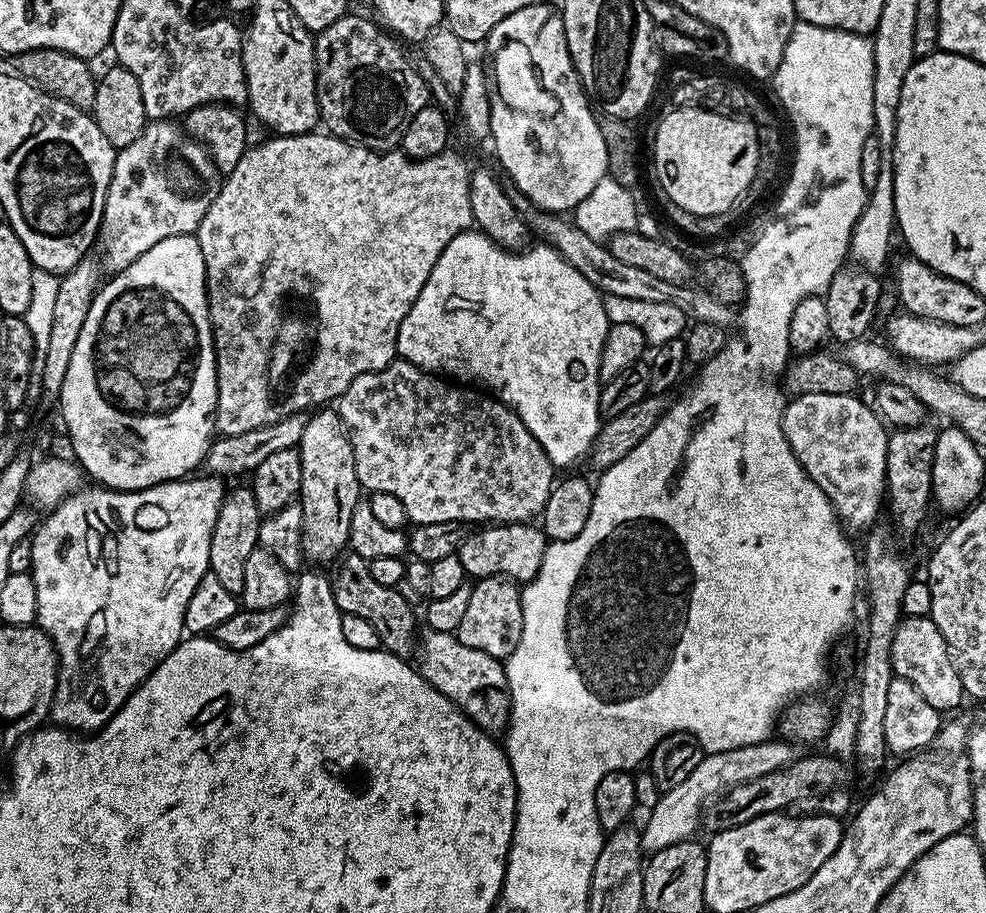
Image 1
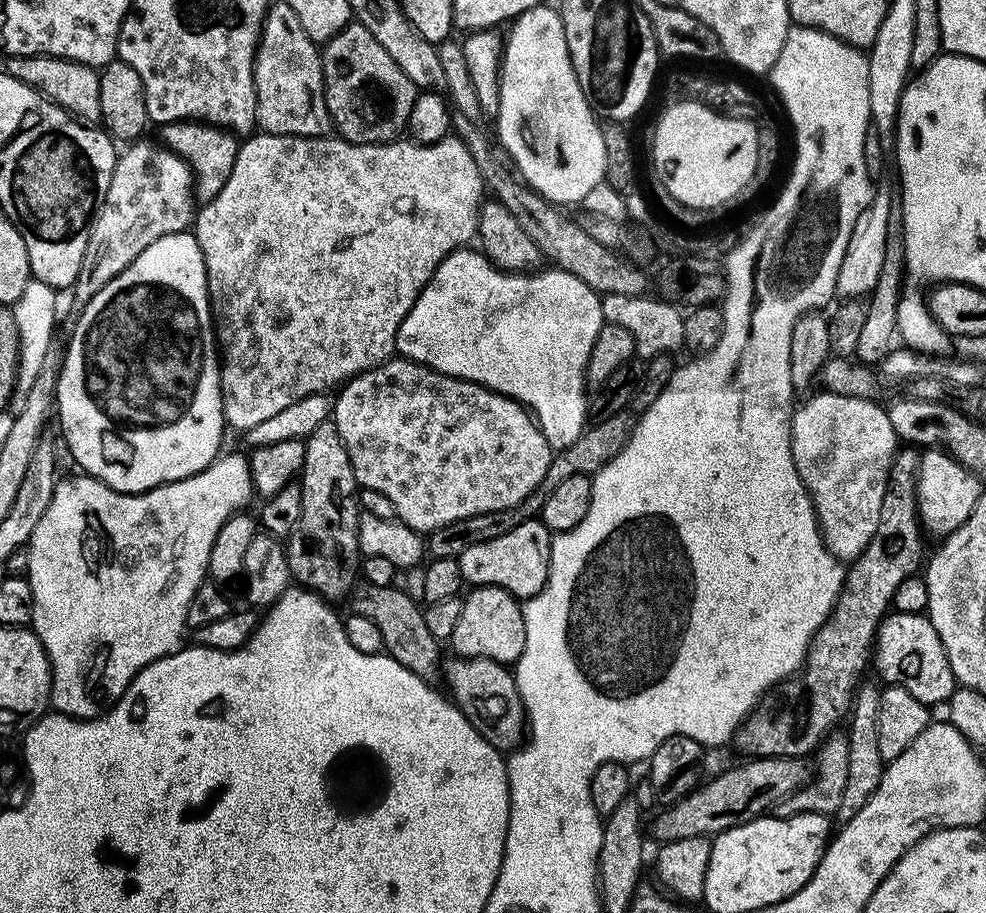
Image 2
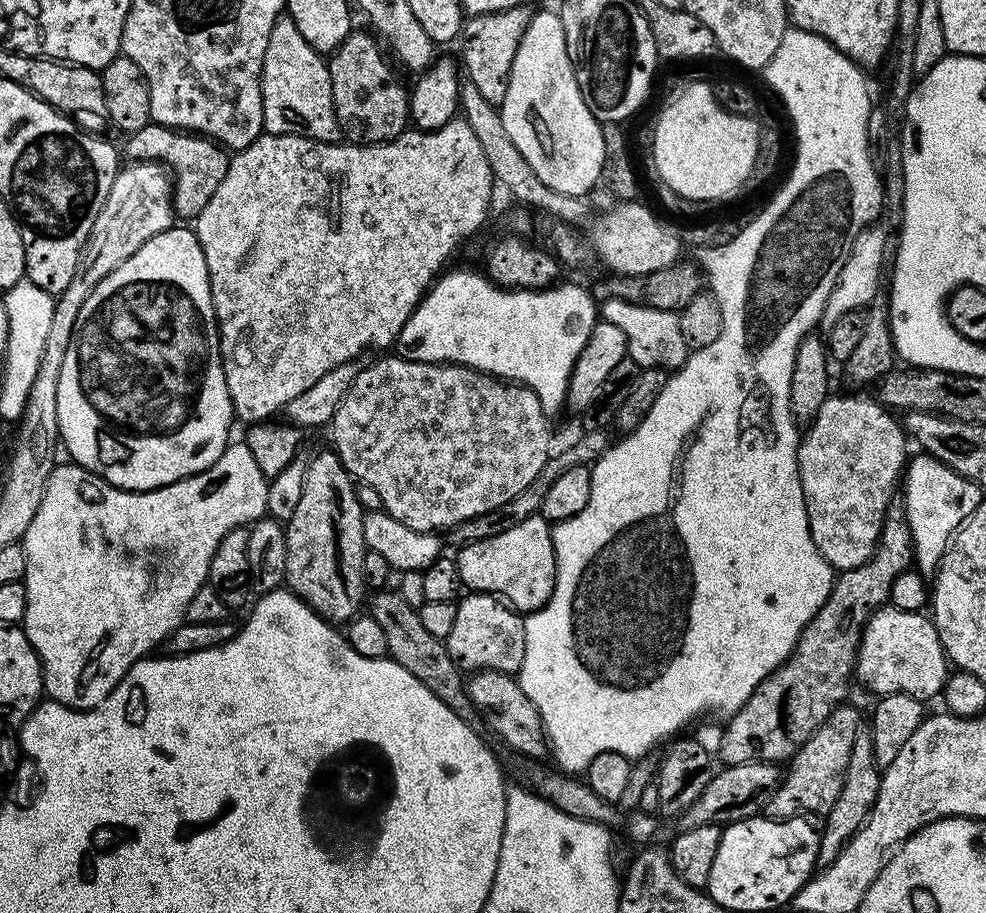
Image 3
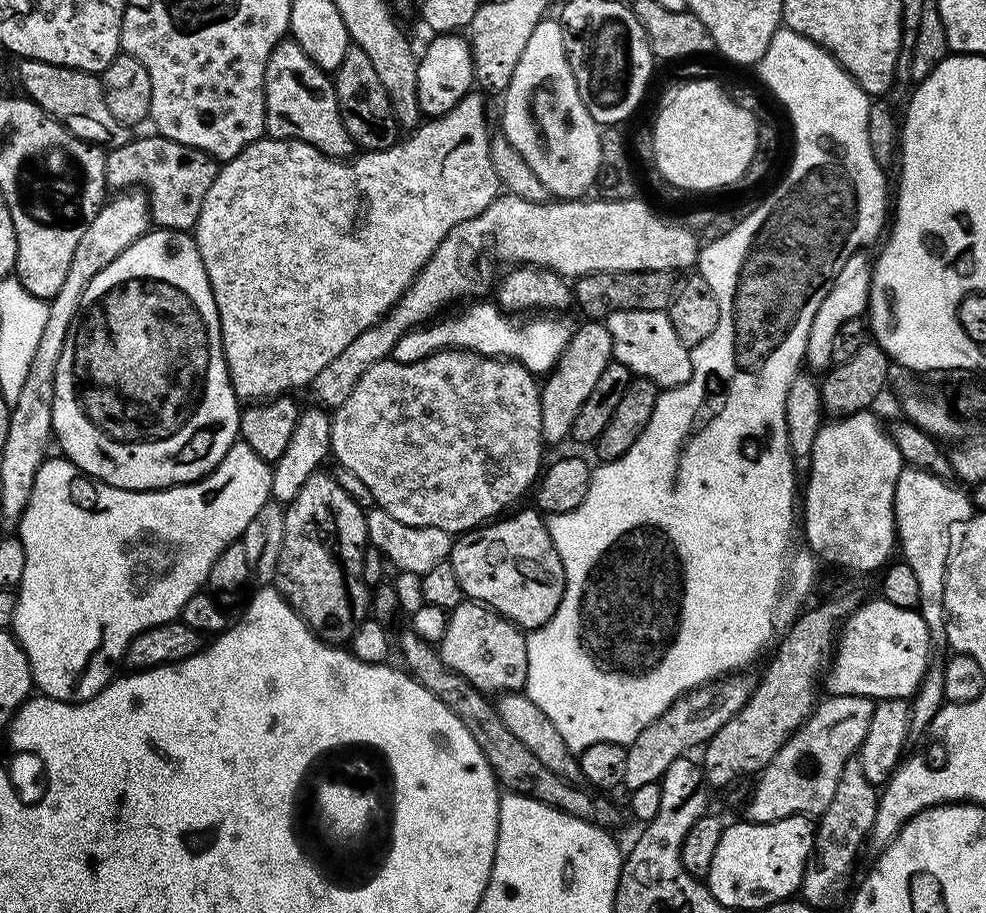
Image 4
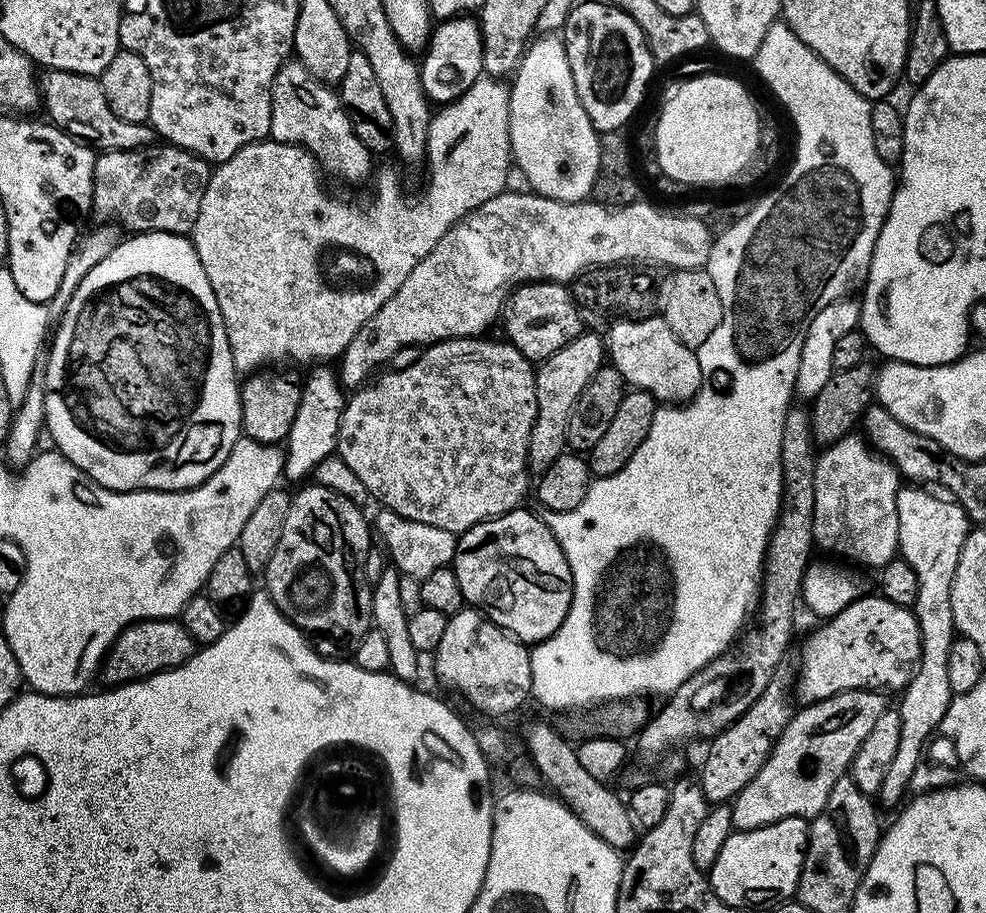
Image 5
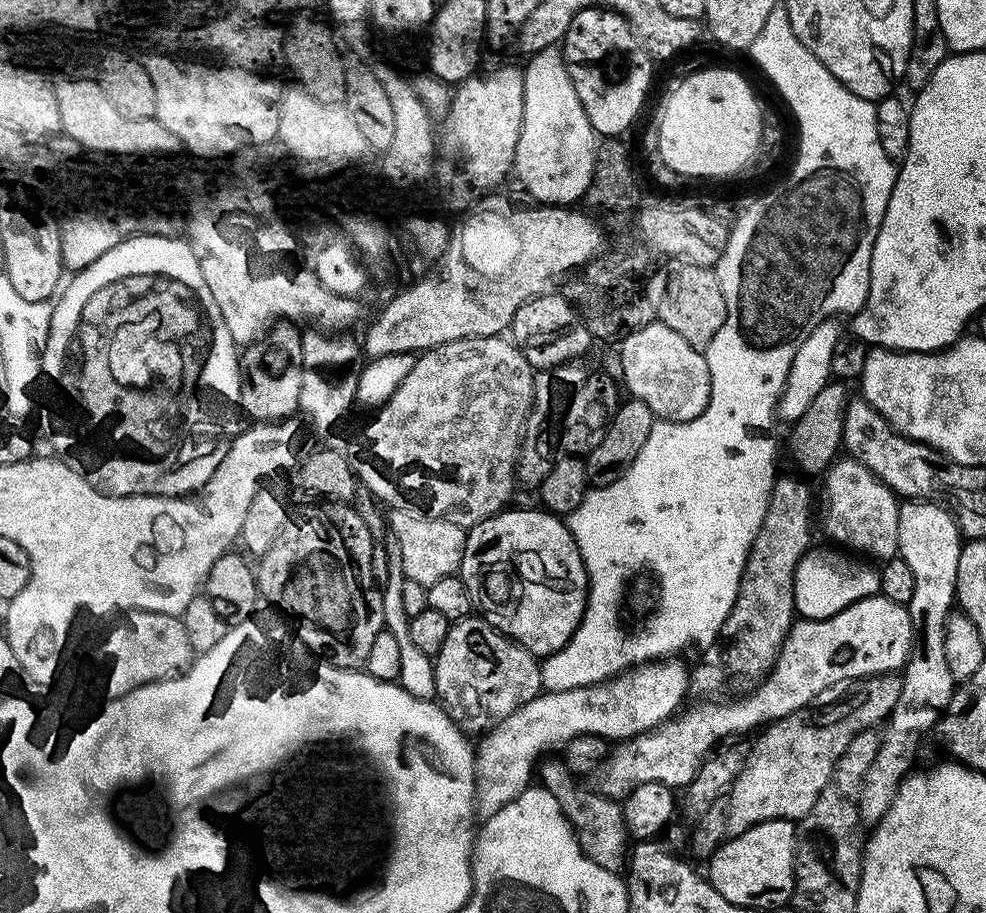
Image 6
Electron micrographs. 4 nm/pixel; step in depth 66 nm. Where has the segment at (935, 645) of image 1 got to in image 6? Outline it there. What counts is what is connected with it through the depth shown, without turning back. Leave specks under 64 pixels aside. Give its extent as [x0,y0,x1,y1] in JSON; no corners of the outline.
[598,594,912,802]

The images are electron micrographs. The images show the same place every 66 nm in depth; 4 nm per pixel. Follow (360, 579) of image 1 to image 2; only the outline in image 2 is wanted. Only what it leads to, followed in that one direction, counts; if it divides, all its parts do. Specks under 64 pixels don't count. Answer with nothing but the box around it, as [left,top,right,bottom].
[348,580,441,684]

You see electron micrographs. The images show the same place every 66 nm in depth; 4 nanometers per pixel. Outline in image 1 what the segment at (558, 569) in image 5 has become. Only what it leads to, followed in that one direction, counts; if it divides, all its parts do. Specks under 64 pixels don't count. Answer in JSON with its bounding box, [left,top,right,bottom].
[458,522,550,582]

